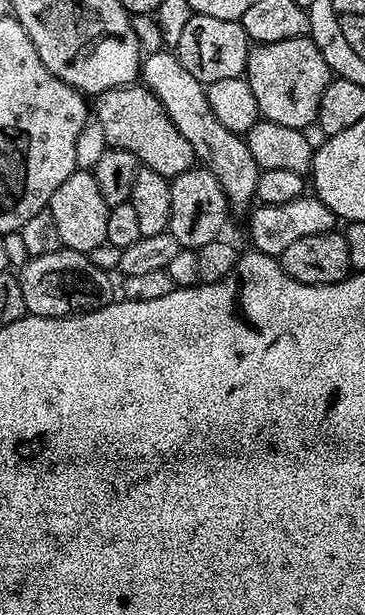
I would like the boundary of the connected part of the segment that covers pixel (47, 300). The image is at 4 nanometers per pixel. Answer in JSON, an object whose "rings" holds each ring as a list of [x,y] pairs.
{"rings":[[[58,249],[53,255],[37,255],[24,260],[23,270],[17,276],[21,283],[21,291],[25,294],[25,307],[33,317],[74,317],[77,313],[91,313],[116,300],[117,289],[111,286],[112,274],[108,270],[97,267],[85,253],[72,249]]]}

